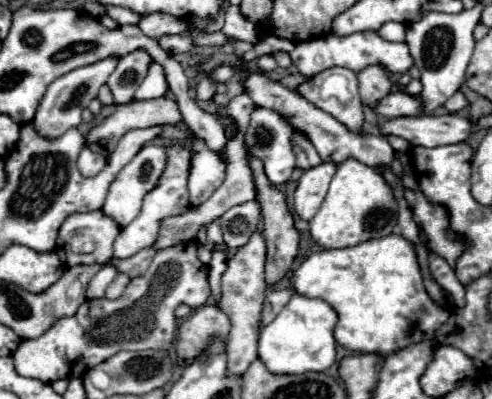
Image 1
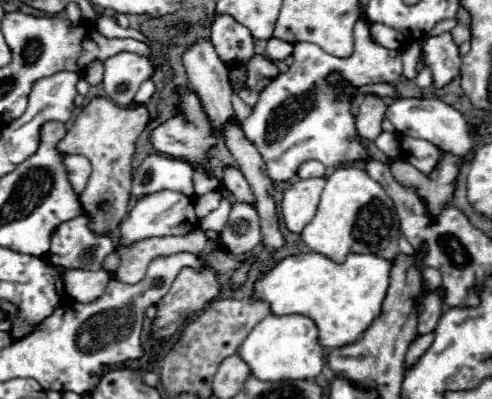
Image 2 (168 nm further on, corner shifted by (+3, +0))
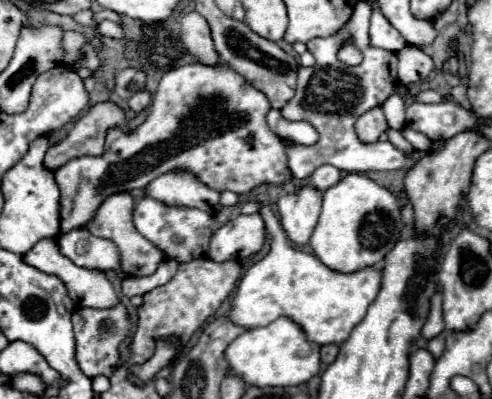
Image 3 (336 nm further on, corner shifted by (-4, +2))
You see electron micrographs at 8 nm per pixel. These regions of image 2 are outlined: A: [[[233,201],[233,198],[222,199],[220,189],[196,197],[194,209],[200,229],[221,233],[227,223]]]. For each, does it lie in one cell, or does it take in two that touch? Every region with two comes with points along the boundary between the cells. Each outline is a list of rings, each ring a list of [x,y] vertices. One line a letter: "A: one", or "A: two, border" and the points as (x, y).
A: two, border (222, 199), (211, 211), (199, 222)

